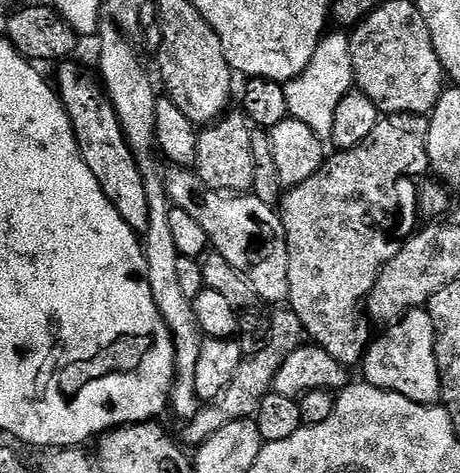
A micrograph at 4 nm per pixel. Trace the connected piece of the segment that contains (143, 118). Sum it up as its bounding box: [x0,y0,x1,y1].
[96,21,204,417]

